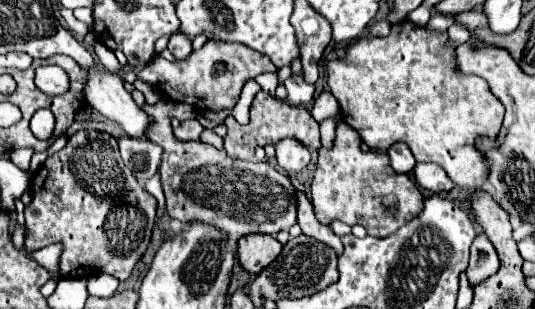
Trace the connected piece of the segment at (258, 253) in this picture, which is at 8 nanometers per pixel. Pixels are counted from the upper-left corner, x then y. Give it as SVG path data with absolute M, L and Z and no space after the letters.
M246 235L238 241L238 261L240 265L252 273L258 275L262 269L266 269L282 251L282 245L272 235Z

